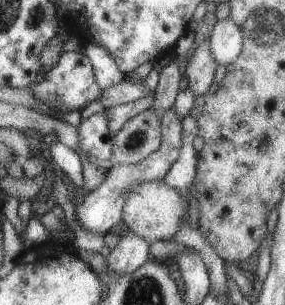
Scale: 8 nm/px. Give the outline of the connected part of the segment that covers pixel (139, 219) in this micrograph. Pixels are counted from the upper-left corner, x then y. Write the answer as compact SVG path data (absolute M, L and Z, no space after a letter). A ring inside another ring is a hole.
M158 179L142 181L138 185L128 187L121 217L129 232L140 235L146 239L147 243L152 244L157 239L168 240L170 235L174 235L178 231L178 225L180 225L182 215L184 215L182 207L184 205L182 205L178 191L170 189L168 185L164 185Z

